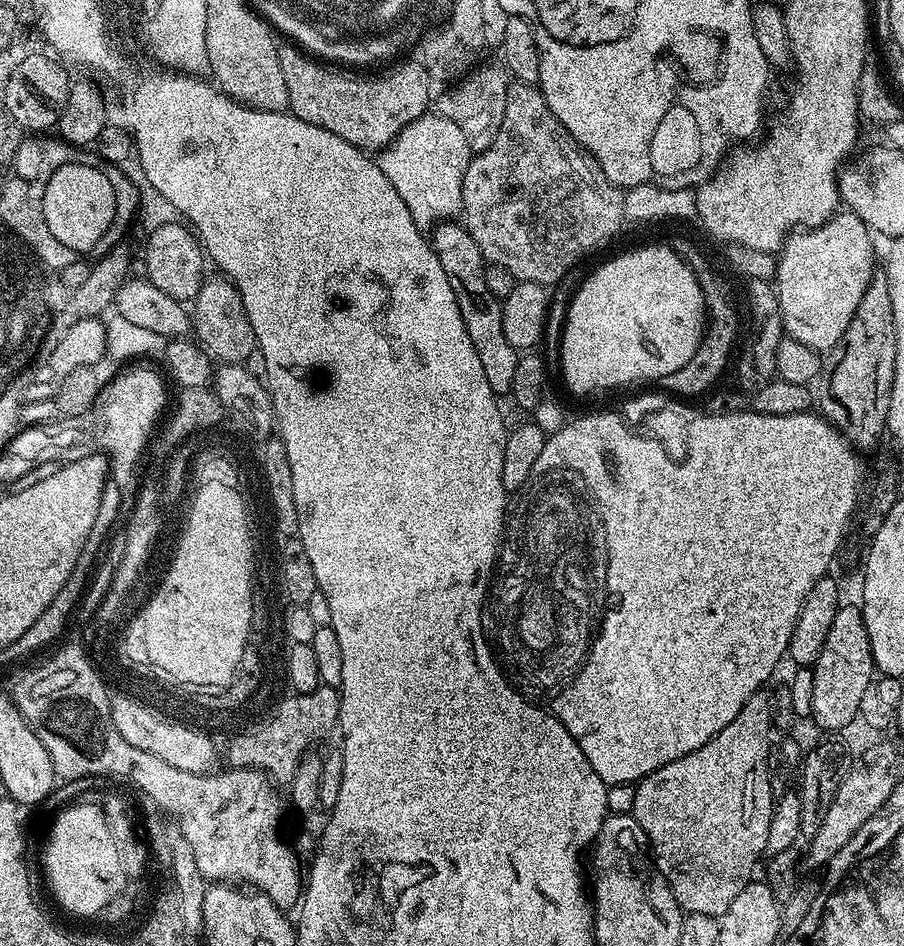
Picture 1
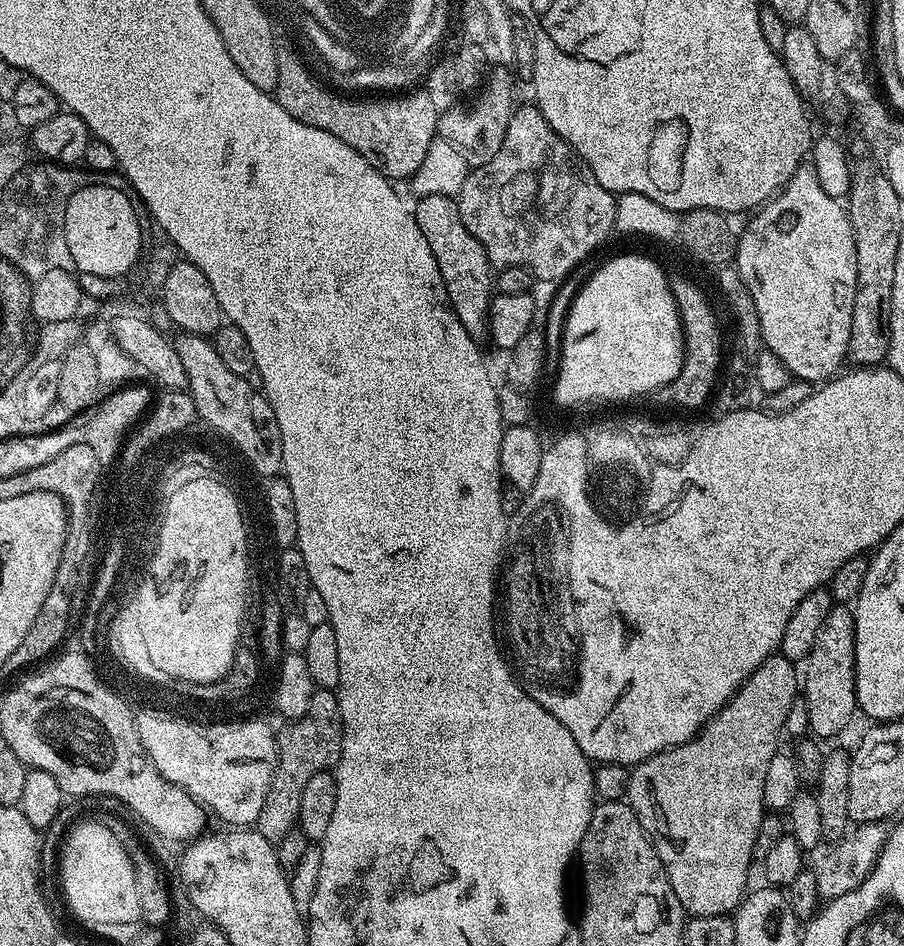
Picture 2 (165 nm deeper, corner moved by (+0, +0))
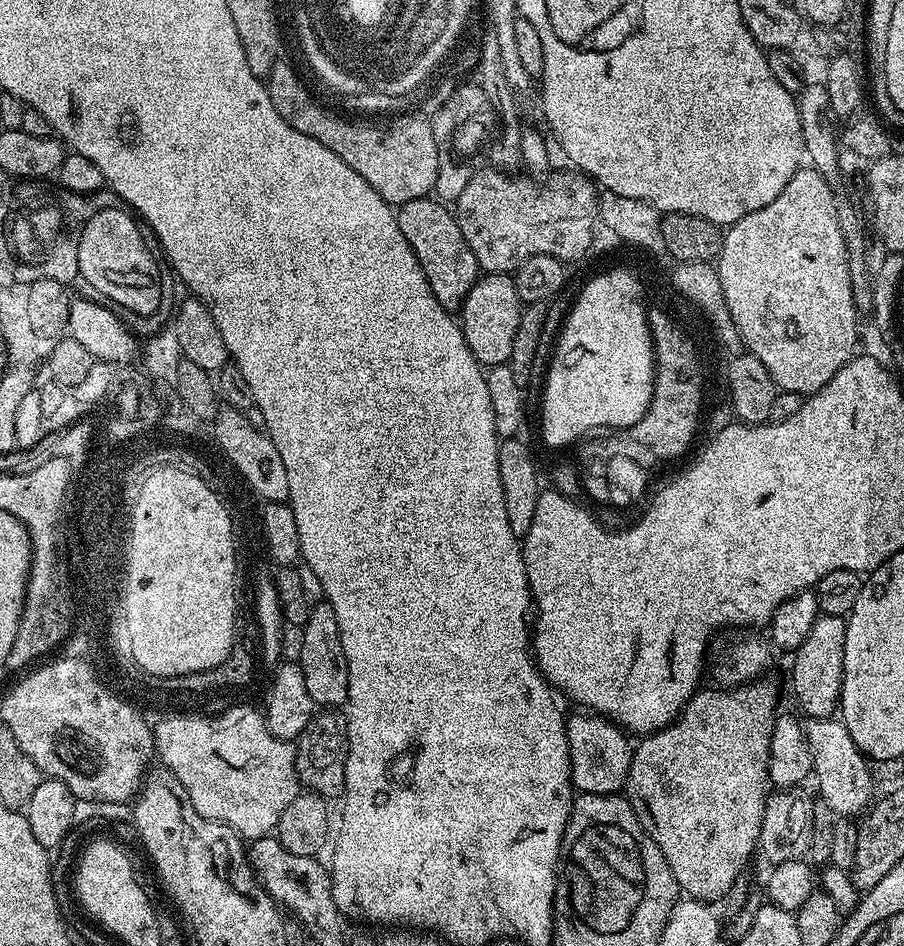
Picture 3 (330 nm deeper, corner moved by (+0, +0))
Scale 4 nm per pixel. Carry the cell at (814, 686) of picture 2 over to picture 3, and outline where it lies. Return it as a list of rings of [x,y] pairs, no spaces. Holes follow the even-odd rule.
[[[821,615],[814,622],[806,642],[791,657],[792,692],[805,717],[826,718],[840,707],[840,691],[844,681],[844,651],[846,650],[845,617]]]

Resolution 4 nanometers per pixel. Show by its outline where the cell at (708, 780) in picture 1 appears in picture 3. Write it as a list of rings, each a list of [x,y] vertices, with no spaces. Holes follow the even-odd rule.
[[[757,678],[747,684],[729,687],[721,690],[719,687],[705,687],[697,690],[688,699],[688,705],[684,711],[676,717],[672,723],[667,724],[656,732],[649,732],[635,745],[632,761],[630,762],[630,774],[626,785],[626,799],[631,804],[638,822],[646,830],[646,834],[658,846],[662,858],[666,858],[666,866],[676,879],[676,887],[685,897],[705,902],[720,902],[730,886],[734,885],[734,880],[746,872],[748,859],[757,851],[759,842],[759,831],[762,830],[762,818],[764,804],[770,793],[770,781],[768,778],[768,759],[770,758],[770,738],[774,734],[774,722],[778,715],[776,703],[780,700],[780,692],[776,689],[776,684],[769,678]]]

